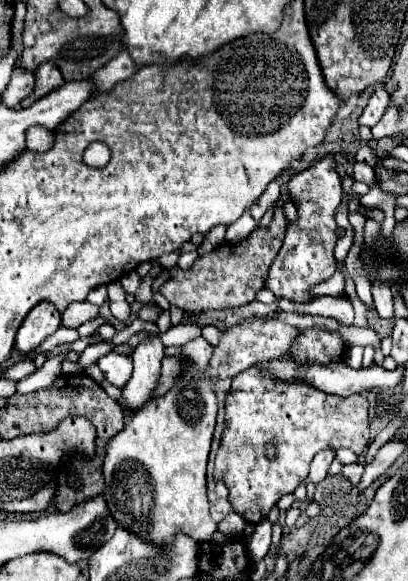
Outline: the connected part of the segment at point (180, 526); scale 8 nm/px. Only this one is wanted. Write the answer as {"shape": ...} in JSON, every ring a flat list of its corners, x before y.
{"shape":[[205,338,187,342,181,352,185,376,165,396,151,398,107,444,103,462,107,508,121,528,155,546,171,544,179,532,195,542,205,542,217,530,209,516,205,480,217,416,215,388,207,372,211,356,213,346]]}

